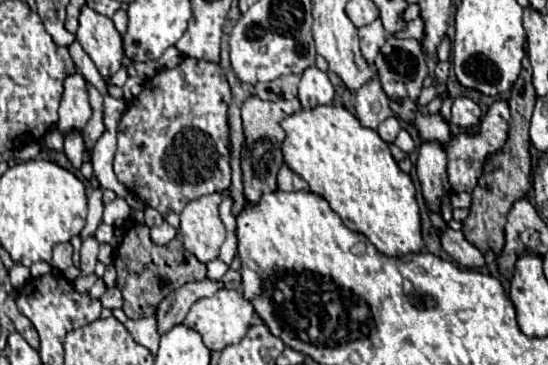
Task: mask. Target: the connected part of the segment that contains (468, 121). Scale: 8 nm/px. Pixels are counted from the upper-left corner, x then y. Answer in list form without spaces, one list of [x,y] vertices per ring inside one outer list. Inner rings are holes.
[[[456,97],[452,101],[452,123],[462,129],[472,129],[480,121],[480,107],[468,97]]]

